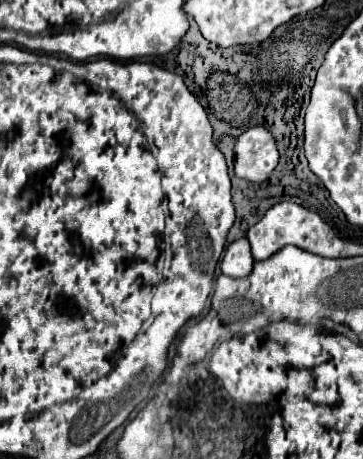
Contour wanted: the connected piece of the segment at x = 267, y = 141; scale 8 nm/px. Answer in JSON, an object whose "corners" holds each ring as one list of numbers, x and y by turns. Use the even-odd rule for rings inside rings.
{"corners":[[265,126,245,130,235,144,235,176,249,182,265,182,279,164,279,150]]}

